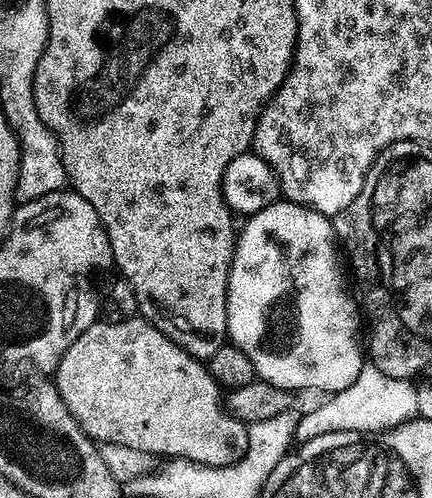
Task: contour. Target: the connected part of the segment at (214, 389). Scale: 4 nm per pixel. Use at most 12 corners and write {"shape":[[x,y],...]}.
{"shape":[[141,318],[68,346],[58,393],[99,445],[234,465],[248,426]]}

